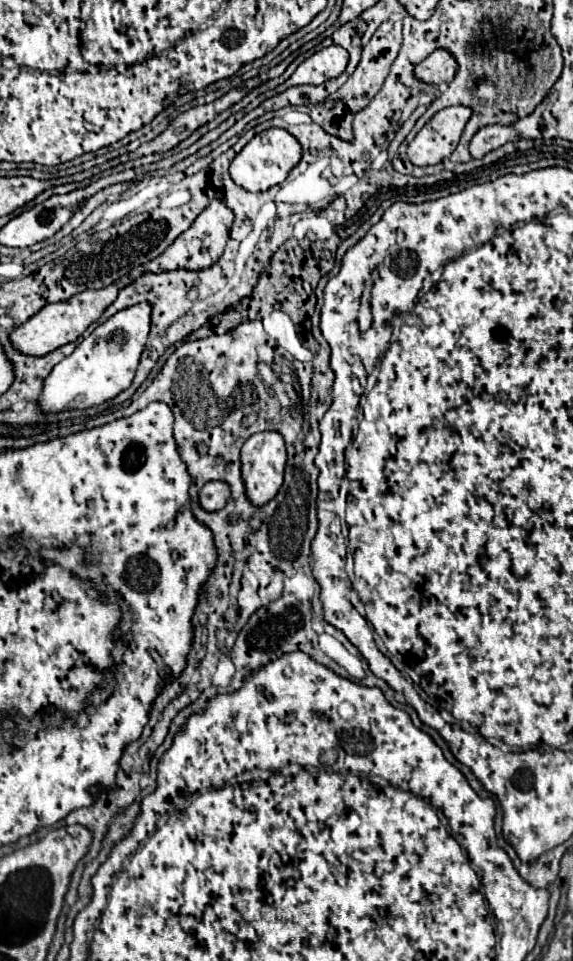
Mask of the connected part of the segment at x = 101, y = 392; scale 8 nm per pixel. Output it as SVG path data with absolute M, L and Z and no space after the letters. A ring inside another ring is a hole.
M139 303L115 313L105 323L101 323L87 339L81 341L81 345L77 345L77 349L69 357L57 363L45 377L43 389L37 397L39 411L59 413L67 409L97 407L125 391L133 381L139 357L145 349L149 337L149 321L151 305Z

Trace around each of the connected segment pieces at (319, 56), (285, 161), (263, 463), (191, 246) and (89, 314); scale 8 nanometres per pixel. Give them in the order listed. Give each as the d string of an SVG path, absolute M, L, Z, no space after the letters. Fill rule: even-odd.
M325 47L325 49L317 51L315 55L311 55L307 61L303 61L285 83L263 93L259 103L289 87L295 87L295 85L321 85L333 77L339 77L345 71L347 63L349 63L349 53L345 49Z
M267 129L263 133L257 133L235 155L229 167L229 175L239 187L247 191L267 191L269 187L283 183L289 171L299 163L299 159L301 159L301 145L291 133L287 133L285 129Z
M275 431L255 433L243 443L243 447L241 447L241 479L245 485L245 493L247 493L249 501L253 501L253 505L261 507L277 495L277 491L283 483L285 461L287 461L287 451L285 451L283 437Z
M215 199L207 209L203 209L197 219L193 221L193 225L183 231L173 245L169 245L157 259L149 261L147 265L137 267L131 277L139 277L143 273L165 273L165 271L173 271L173 269L189 269L189 271L201 271L201 269L209 269L217 263L217 259L221 257L225 243L229 239L229 229L233 225L233 211L227 209L219 199Z
M113 283L113 285L97 289L97 291L83 291L79 295L73 295L67 301L49 303L37 315L33 315L29 321L25 321L17 329L13 329L13 333L9 335L9 341L19 353L35 355L35 357L49 355L51 351L75 341L91 323L95 323L101 317L101 313L109 307L109 303L113 303L117 291L119 291L119 285Z

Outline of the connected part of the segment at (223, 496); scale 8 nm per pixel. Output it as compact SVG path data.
M211 481L207 483L201 493L199 493L199 505L205 511L219 511L225 507L229 499L229 485L221 483L221 481Z

